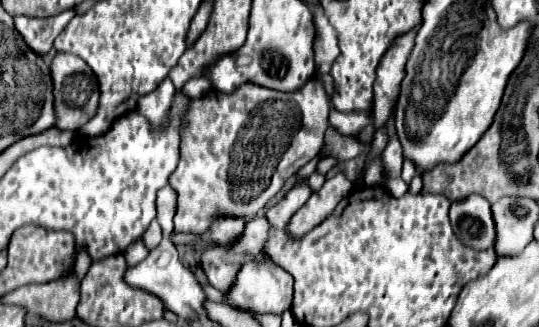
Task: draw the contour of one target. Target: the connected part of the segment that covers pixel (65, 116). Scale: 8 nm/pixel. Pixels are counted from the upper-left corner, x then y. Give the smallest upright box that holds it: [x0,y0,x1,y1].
[51,52,99,130]

